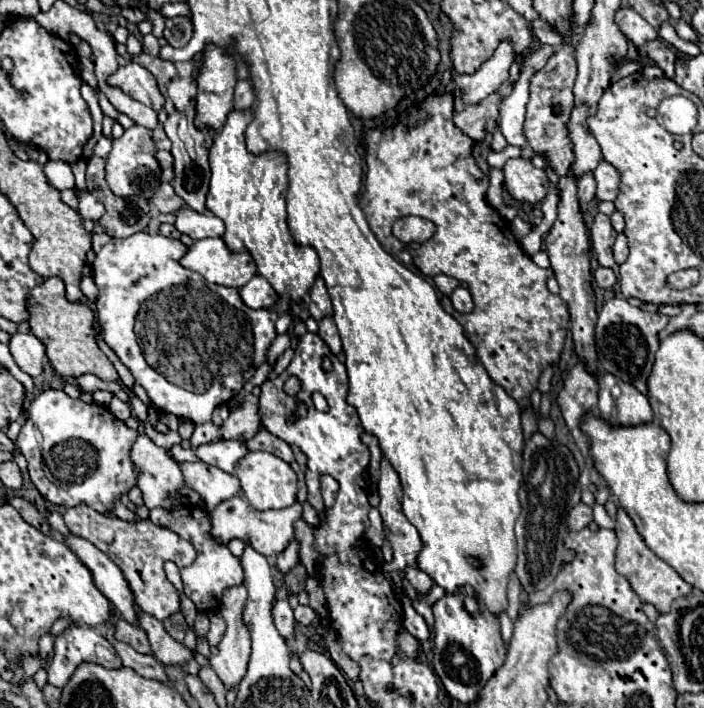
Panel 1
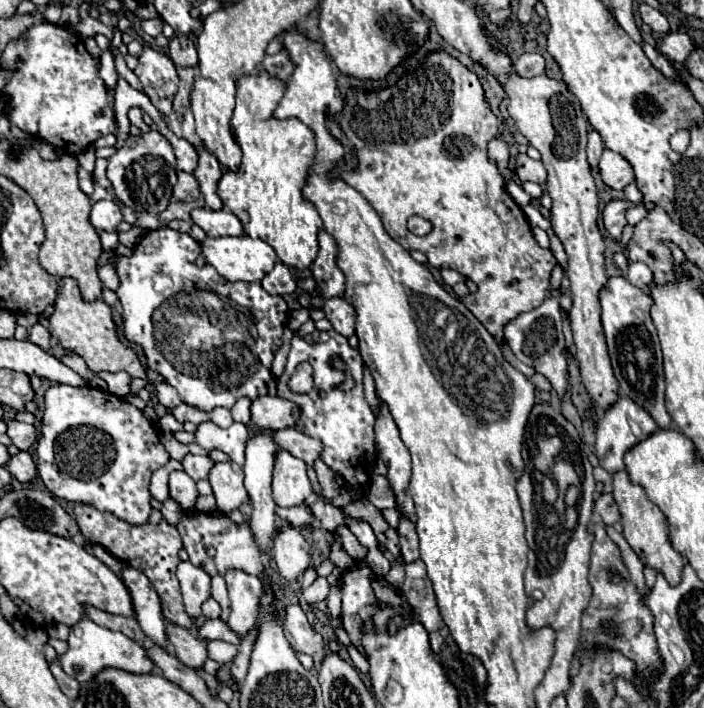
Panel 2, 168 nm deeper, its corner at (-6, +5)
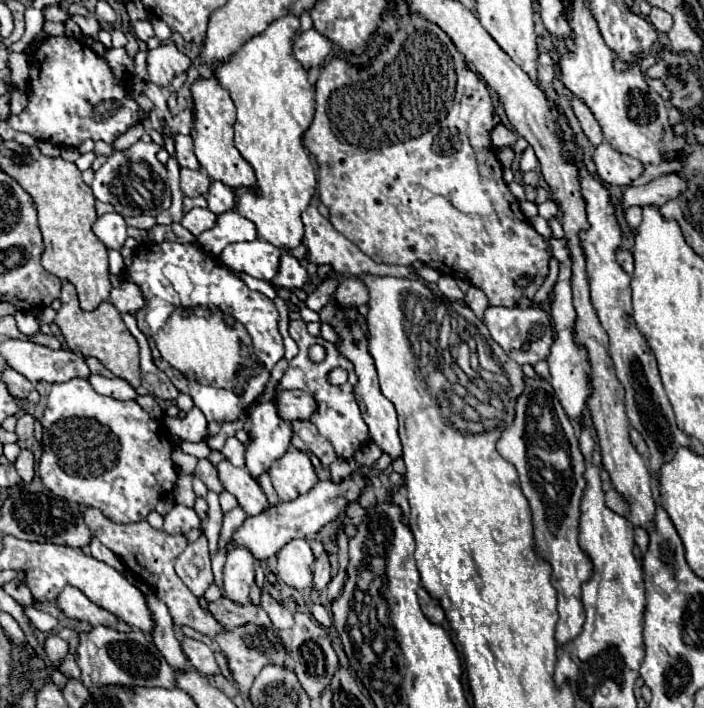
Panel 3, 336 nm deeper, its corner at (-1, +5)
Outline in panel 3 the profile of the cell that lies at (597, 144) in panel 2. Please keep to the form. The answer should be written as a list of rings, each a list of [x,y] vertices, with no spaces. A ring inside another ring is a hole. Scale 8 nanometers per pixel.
[[[574,98],[572,100],[572,108],[574,108],[574,114],[576,118],[580,120],[580,126],[584,130],[584,134],[590,138],[590,142],[594,146],[598,146],[602,142],[602,128],[600,124],[596,122],[594,114],[588,110],[588,106],[584,106],[584,102],[580,102],[580,98]]]

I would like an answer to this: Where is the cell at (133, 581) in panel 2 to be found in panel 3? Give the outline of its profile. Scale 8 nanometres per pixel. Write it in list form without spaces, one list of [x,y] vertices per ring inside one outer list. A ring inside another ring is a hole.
[[[148,594],[148,606],[150,606],[154,622],[156,622],[156,628],[152,632],[156,648],[160,650],[160,654],[166,658],[166,662],[174,670],[184,670],[184,666],[188,664],[188,658],[180,646],[180,640],[174,634],[174,622],[172,622],[168,608],[154,594]]]

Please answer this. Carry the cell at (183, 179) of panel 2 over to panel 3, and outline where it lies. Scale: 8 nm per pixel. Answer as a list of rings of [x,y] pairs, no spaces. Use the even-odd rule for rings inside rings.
[[[188,168],[180,170],[180,190],[186,196],[206,194],[208,188],[210,188],[210,182],[212,180],[208,178],[208,174],[204,174],[200,170],[188,170]]]

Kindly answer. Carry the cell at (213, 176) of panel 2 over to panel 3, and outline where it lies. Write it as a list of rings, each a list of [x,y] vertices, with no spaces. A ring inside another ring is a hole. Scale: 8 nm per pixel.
[[[212,182],[210,184],[206,200],[208,200],[208,208],[214,214],[224,214],[228,210],[236,210],[236,196],[234,196],[234,192],[228,186],[224,186],[222,182]]]

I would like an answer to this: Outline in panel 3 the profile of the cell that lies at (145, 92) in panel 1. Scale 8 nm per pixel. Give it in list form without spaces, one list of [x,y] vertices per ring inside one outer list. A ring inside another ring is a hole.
[[[160,46],[148,50],[148,76],[158,86],[168,86],[170,80],[190,68],[190,58],[176,46]]]

